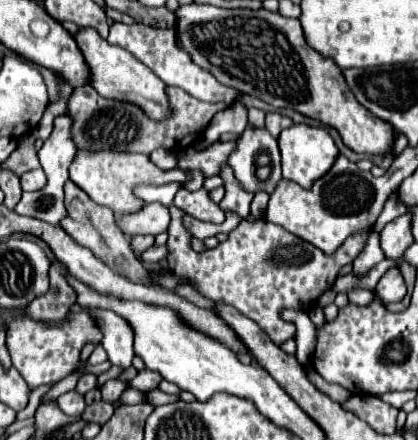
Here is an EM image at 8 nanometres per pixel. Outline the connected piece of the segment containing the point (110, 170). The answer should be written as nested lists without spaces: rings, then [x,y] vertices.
[[[79,149],[75,159],[69,165],[69,177],[93,201],[109,207],[117,217],[135,213],[145,205],[143,201],[137,201],[133,195],[133,187],[139,183],[153,183],[153,185],[163,185],[163,183],[171,183],[171,181],[179,181],[183,185],[187,183],[185,171],[181,171],[181,169],[163,171],[151,163],[149,155],[127,153],[127,151],[81,151]]]

